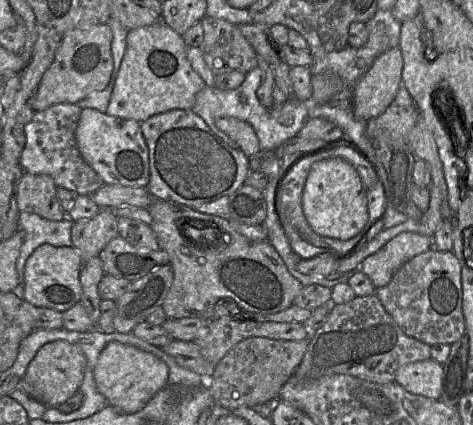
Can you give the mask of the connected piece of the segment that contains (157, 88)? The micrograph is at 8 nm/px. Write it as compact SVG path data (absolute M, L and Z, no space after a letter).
M161 20L149 26L130 29L126 38L126 51L120 64L106 114L143 122L153 115L170 110L191 109L196 94L206 84L190 64L186 55L187 48L182 35L176 33Z

